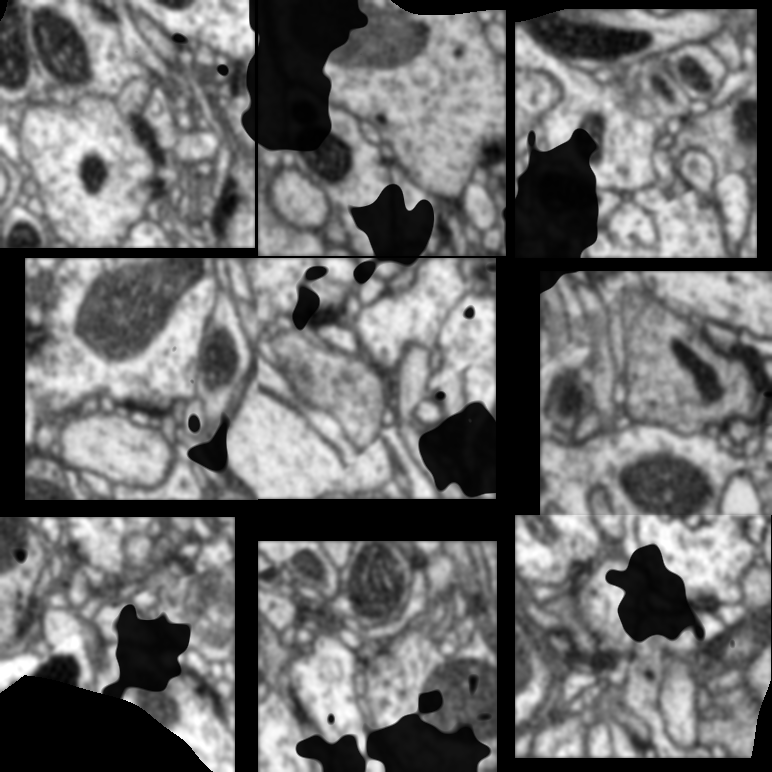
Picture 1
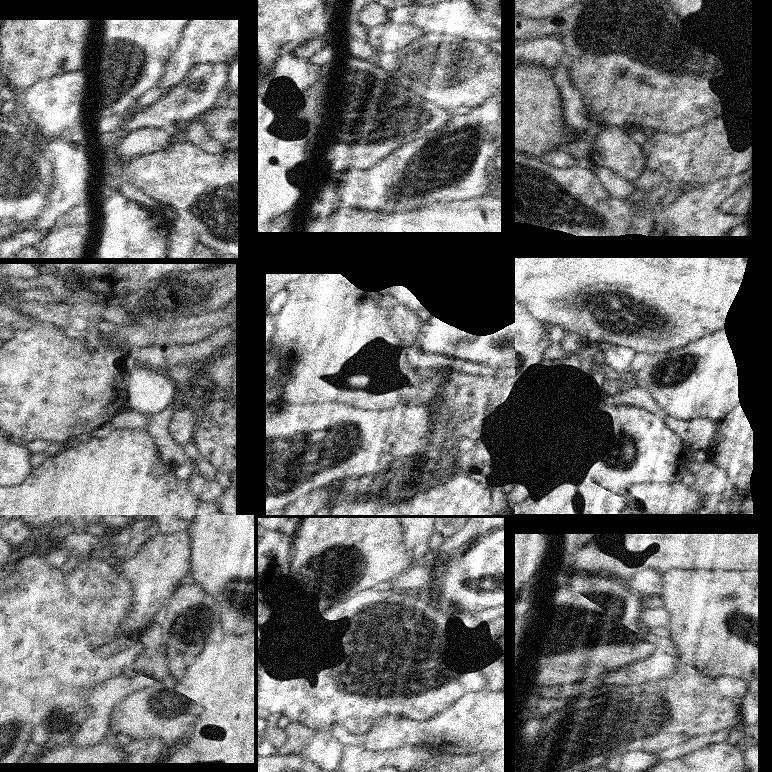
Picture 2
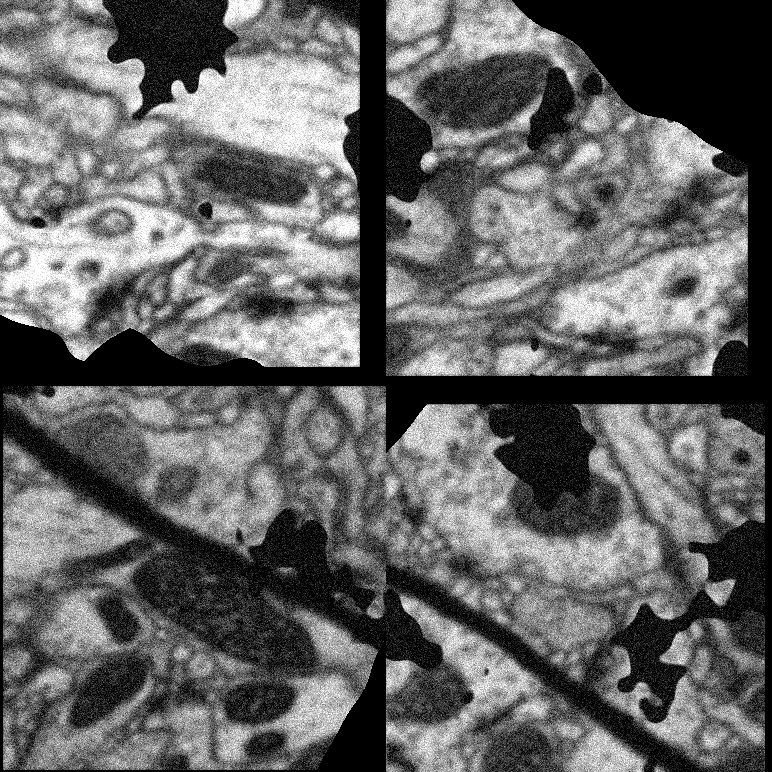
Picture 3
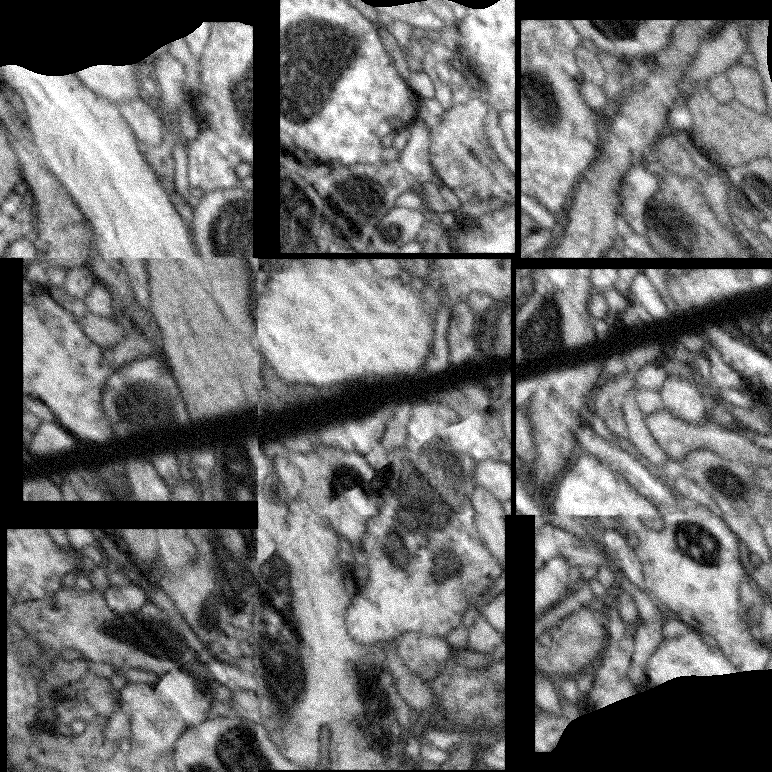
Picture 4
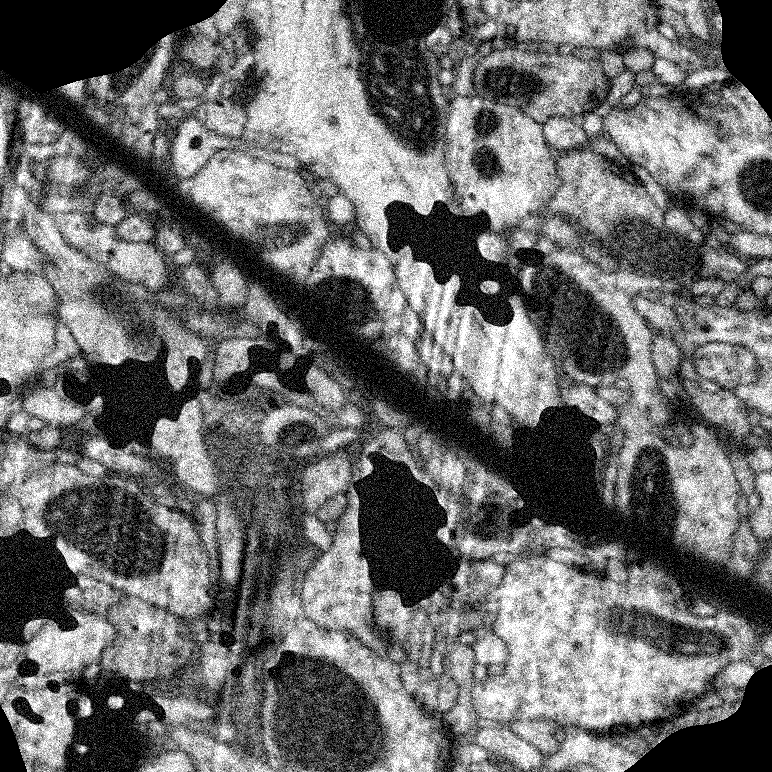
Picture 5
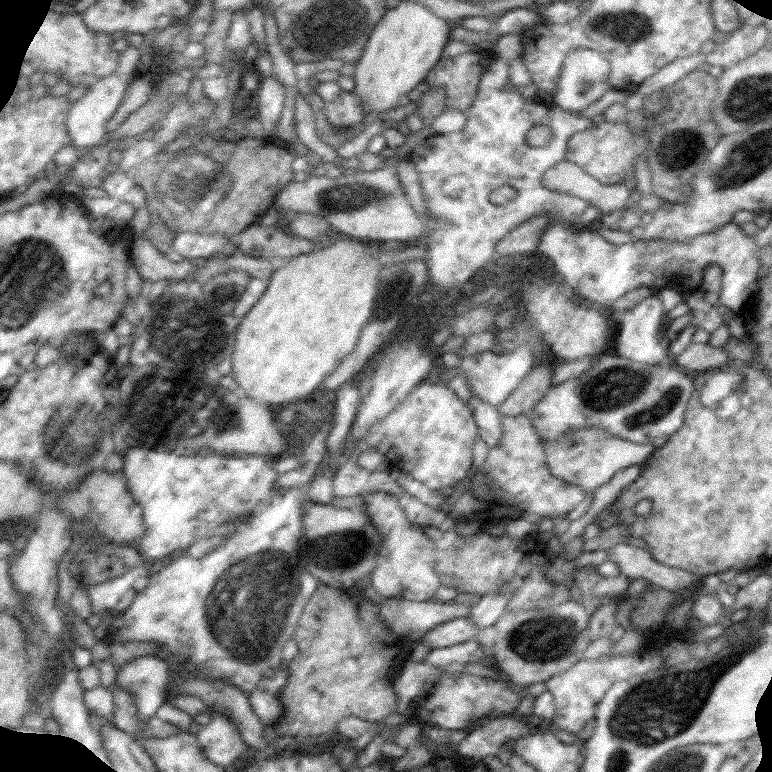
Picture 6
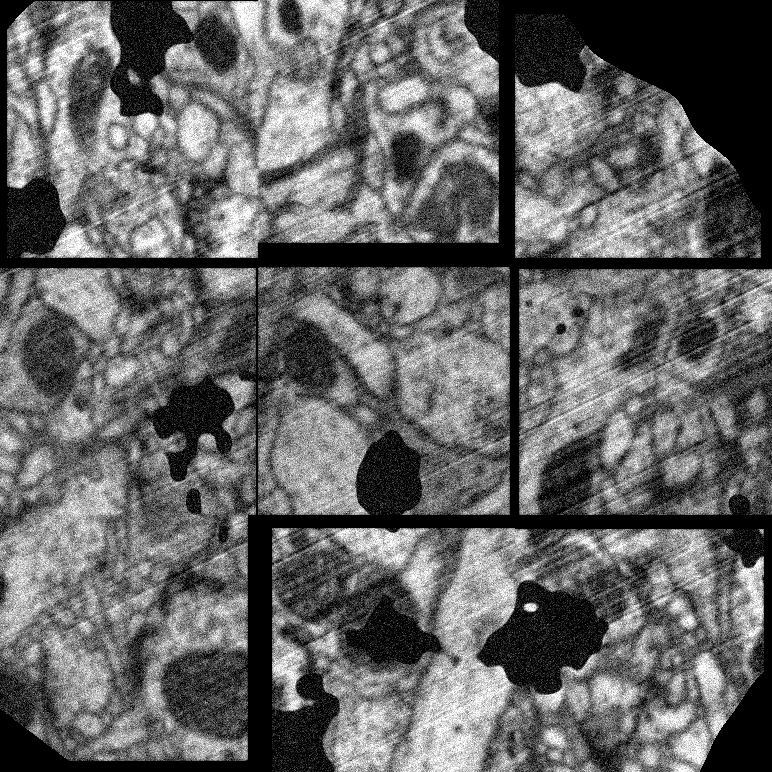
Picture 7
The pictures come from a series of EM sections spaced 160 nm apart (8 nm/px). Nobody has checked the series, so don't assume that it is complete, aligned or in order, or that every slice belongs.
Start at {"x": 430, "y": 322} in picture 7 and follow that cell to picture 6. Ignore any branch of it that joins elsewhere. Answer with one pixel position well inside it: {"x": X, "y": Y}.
{"x": 489, "y": 419}

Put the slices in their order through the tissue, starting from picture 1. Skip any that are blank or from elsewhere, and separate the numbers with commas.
1, 6, 7, 4, 3, 5, 2

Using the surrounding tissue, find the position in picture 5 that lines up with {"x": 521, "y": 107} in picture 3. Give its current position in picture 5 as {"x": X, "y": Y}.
{"x": 72, "y": 488}

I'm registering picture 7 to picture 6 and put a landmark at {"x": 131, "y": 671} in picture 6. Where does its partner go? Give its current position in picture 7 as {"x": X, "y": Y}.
{"x": 610, "y": 725}

